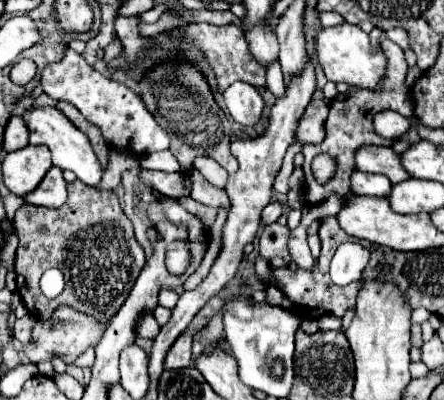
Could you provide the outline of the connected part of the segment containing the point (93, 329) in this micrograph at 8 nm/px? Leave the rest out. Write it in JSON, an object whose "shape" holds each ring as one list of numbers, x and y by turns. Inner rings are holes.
{"shape":[[58,305,50,319,46,319,46,321,36,319,36,325,32,329,32,339,30,339,30,343,22,345,22,351,26,353,26,357,32,363,48,361,48,357,52,357,52,355,62,357,66,363,74,363,86,349,96,347,102,341,102,335,110,327,110,323,112,323,112,319,100,321,94,315,72,309,70,305]]}

